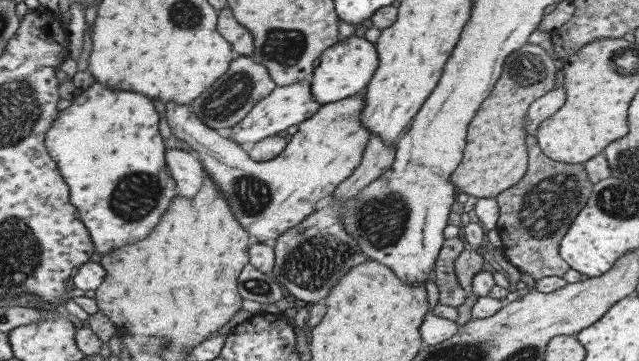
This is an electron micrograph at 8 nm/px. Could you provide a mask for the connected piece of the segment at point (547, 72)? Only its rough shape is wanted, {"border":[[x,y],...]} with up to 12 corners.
{"border":[[552,57],[506,58],[470,122],[456,189],[496,198],[528,168],[522,120],[552,90]]}

